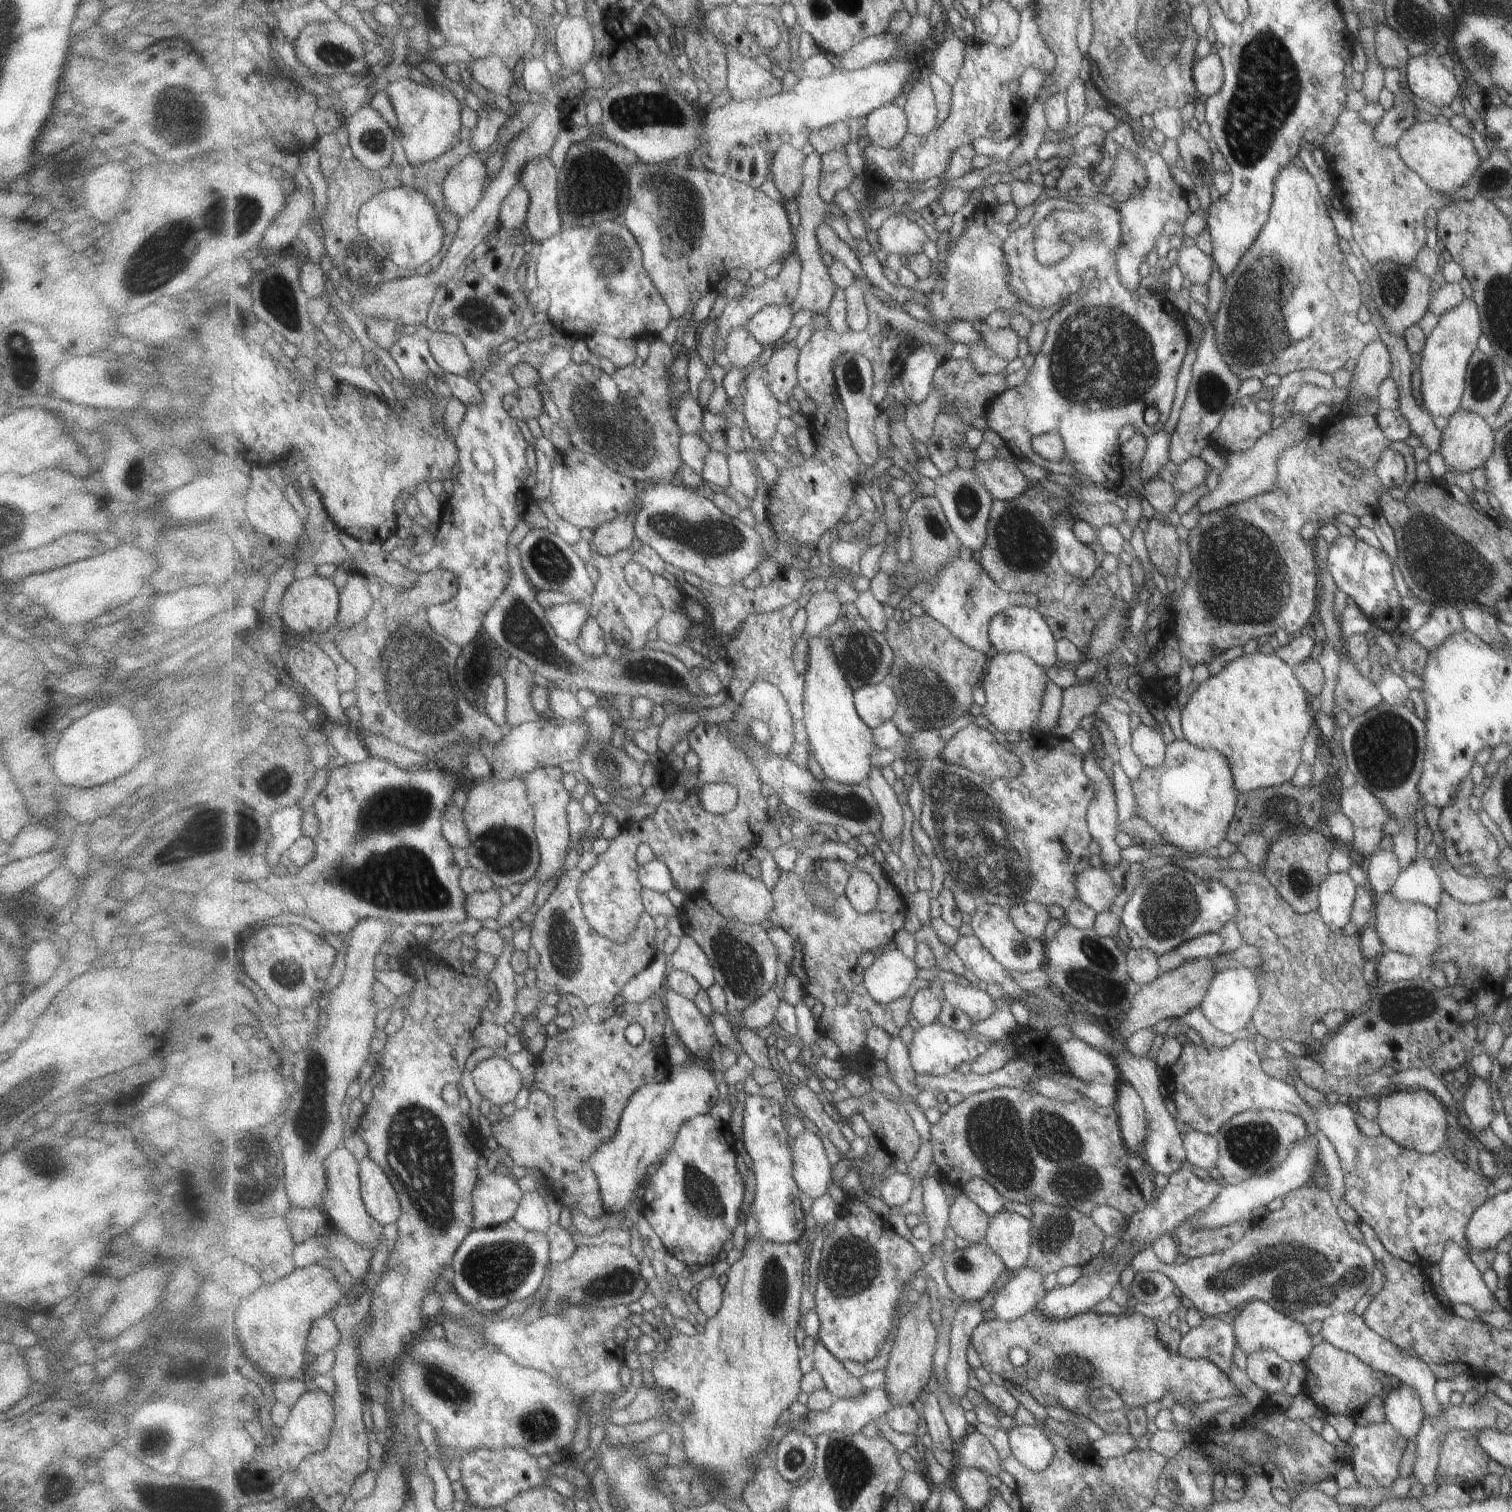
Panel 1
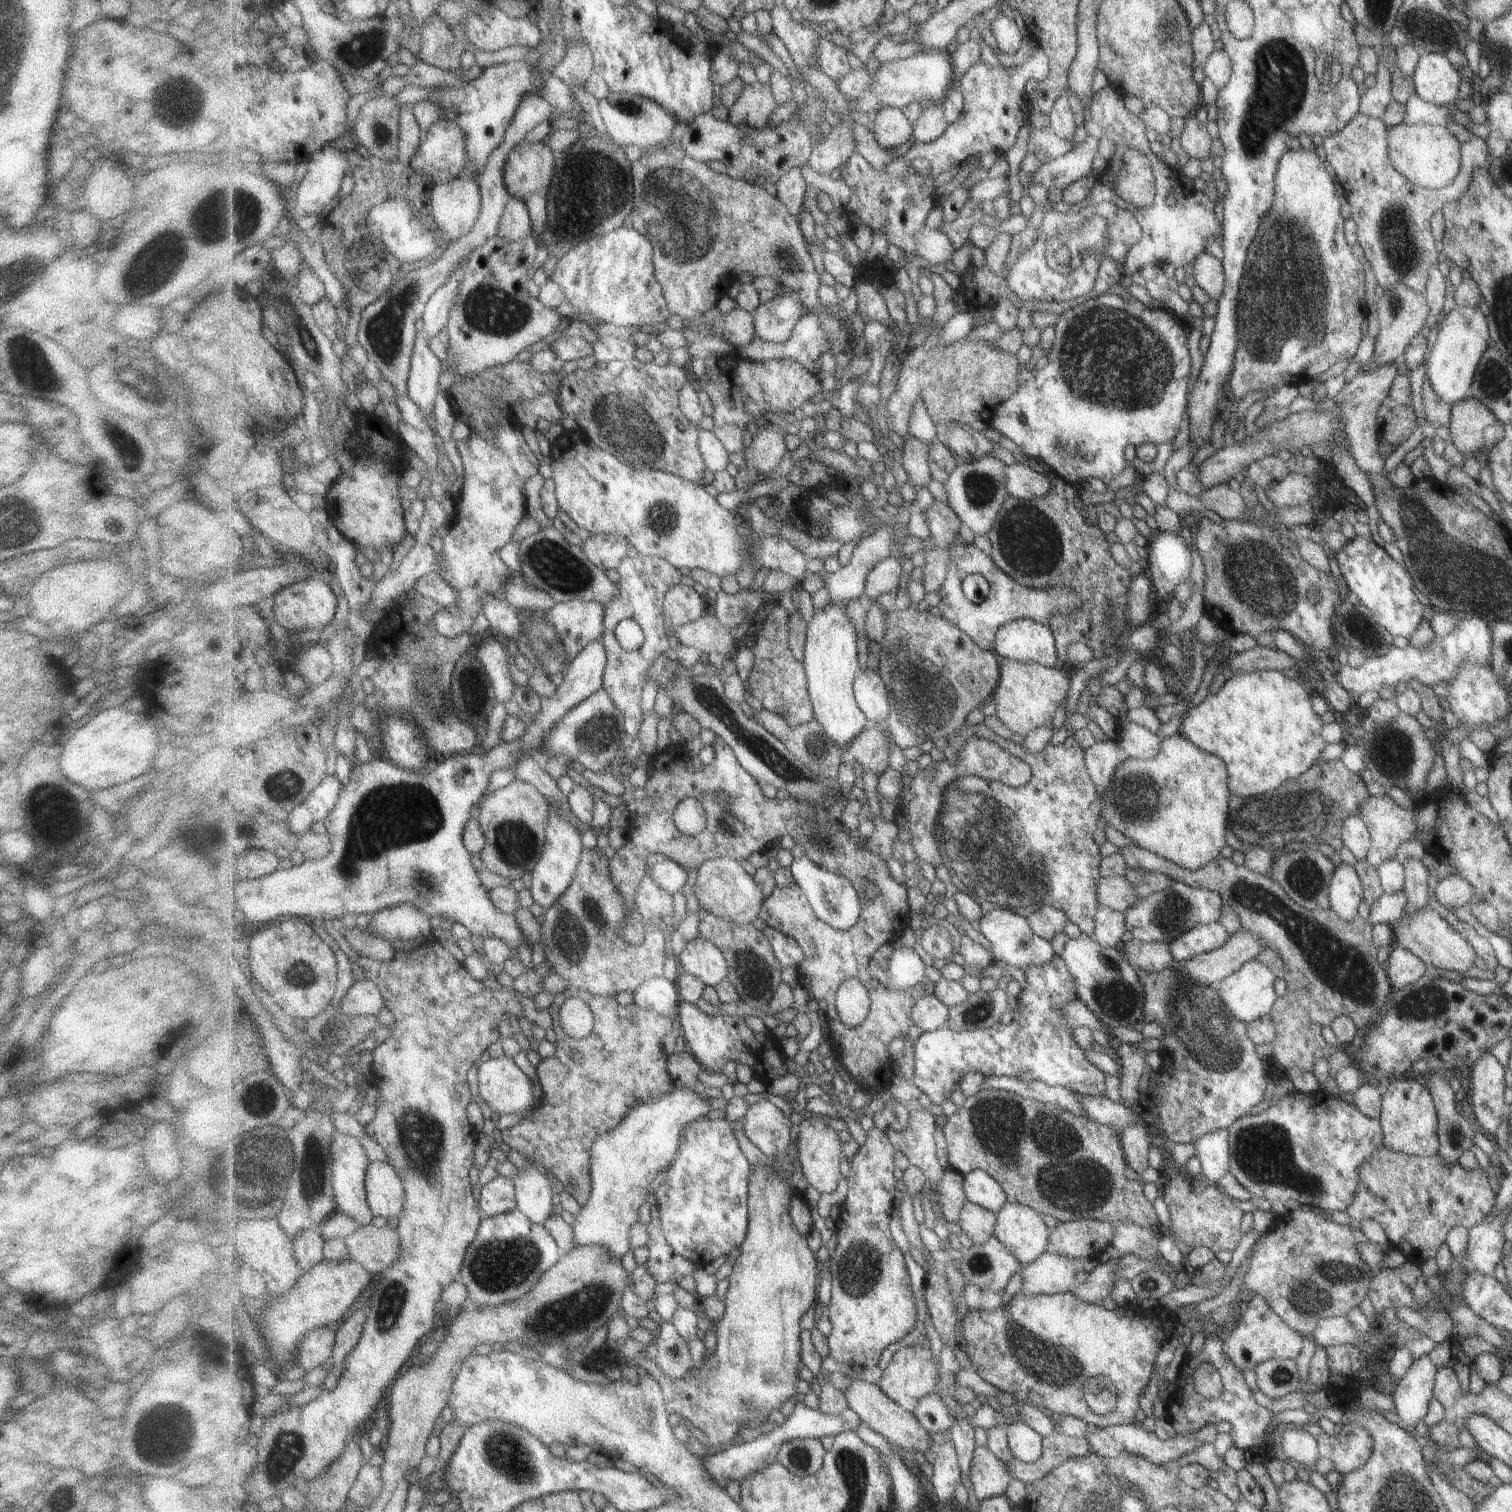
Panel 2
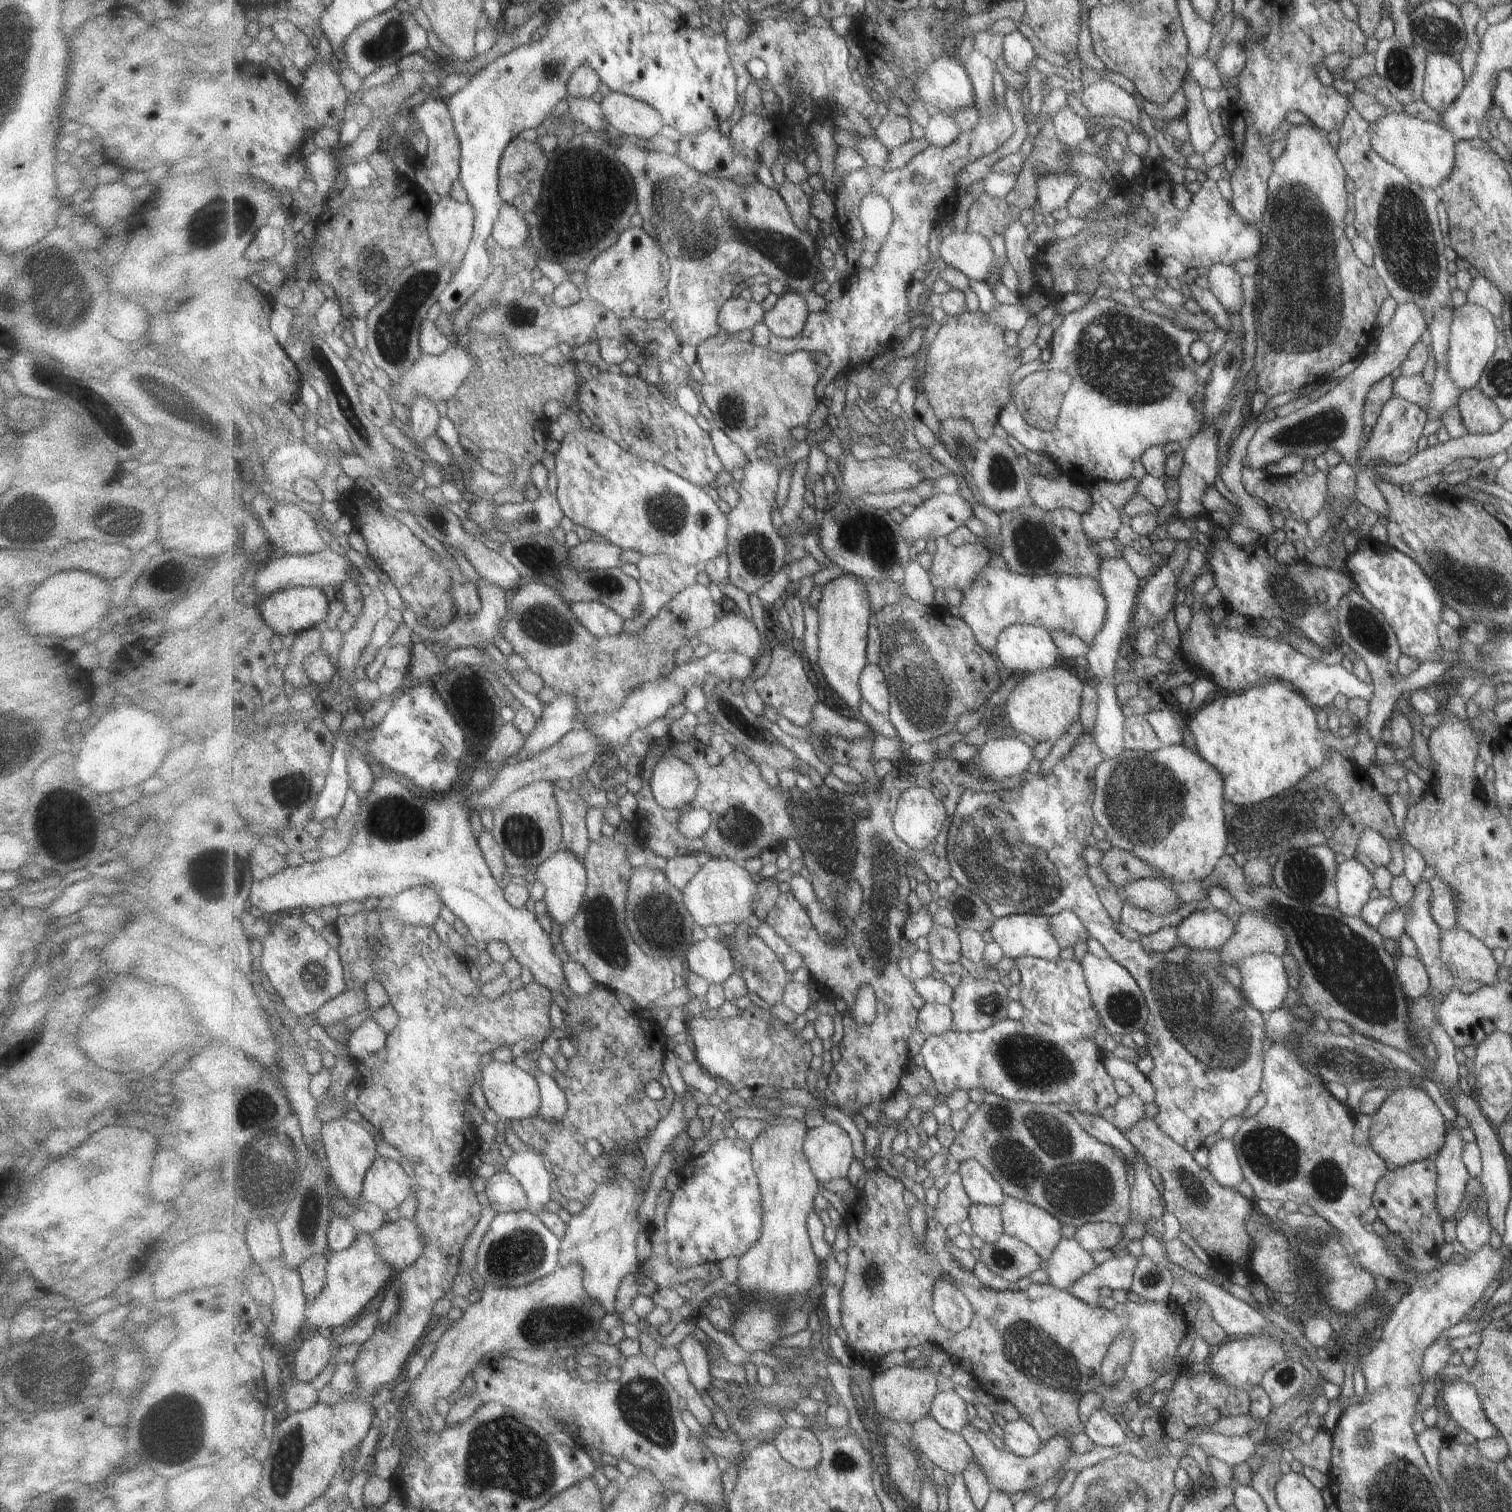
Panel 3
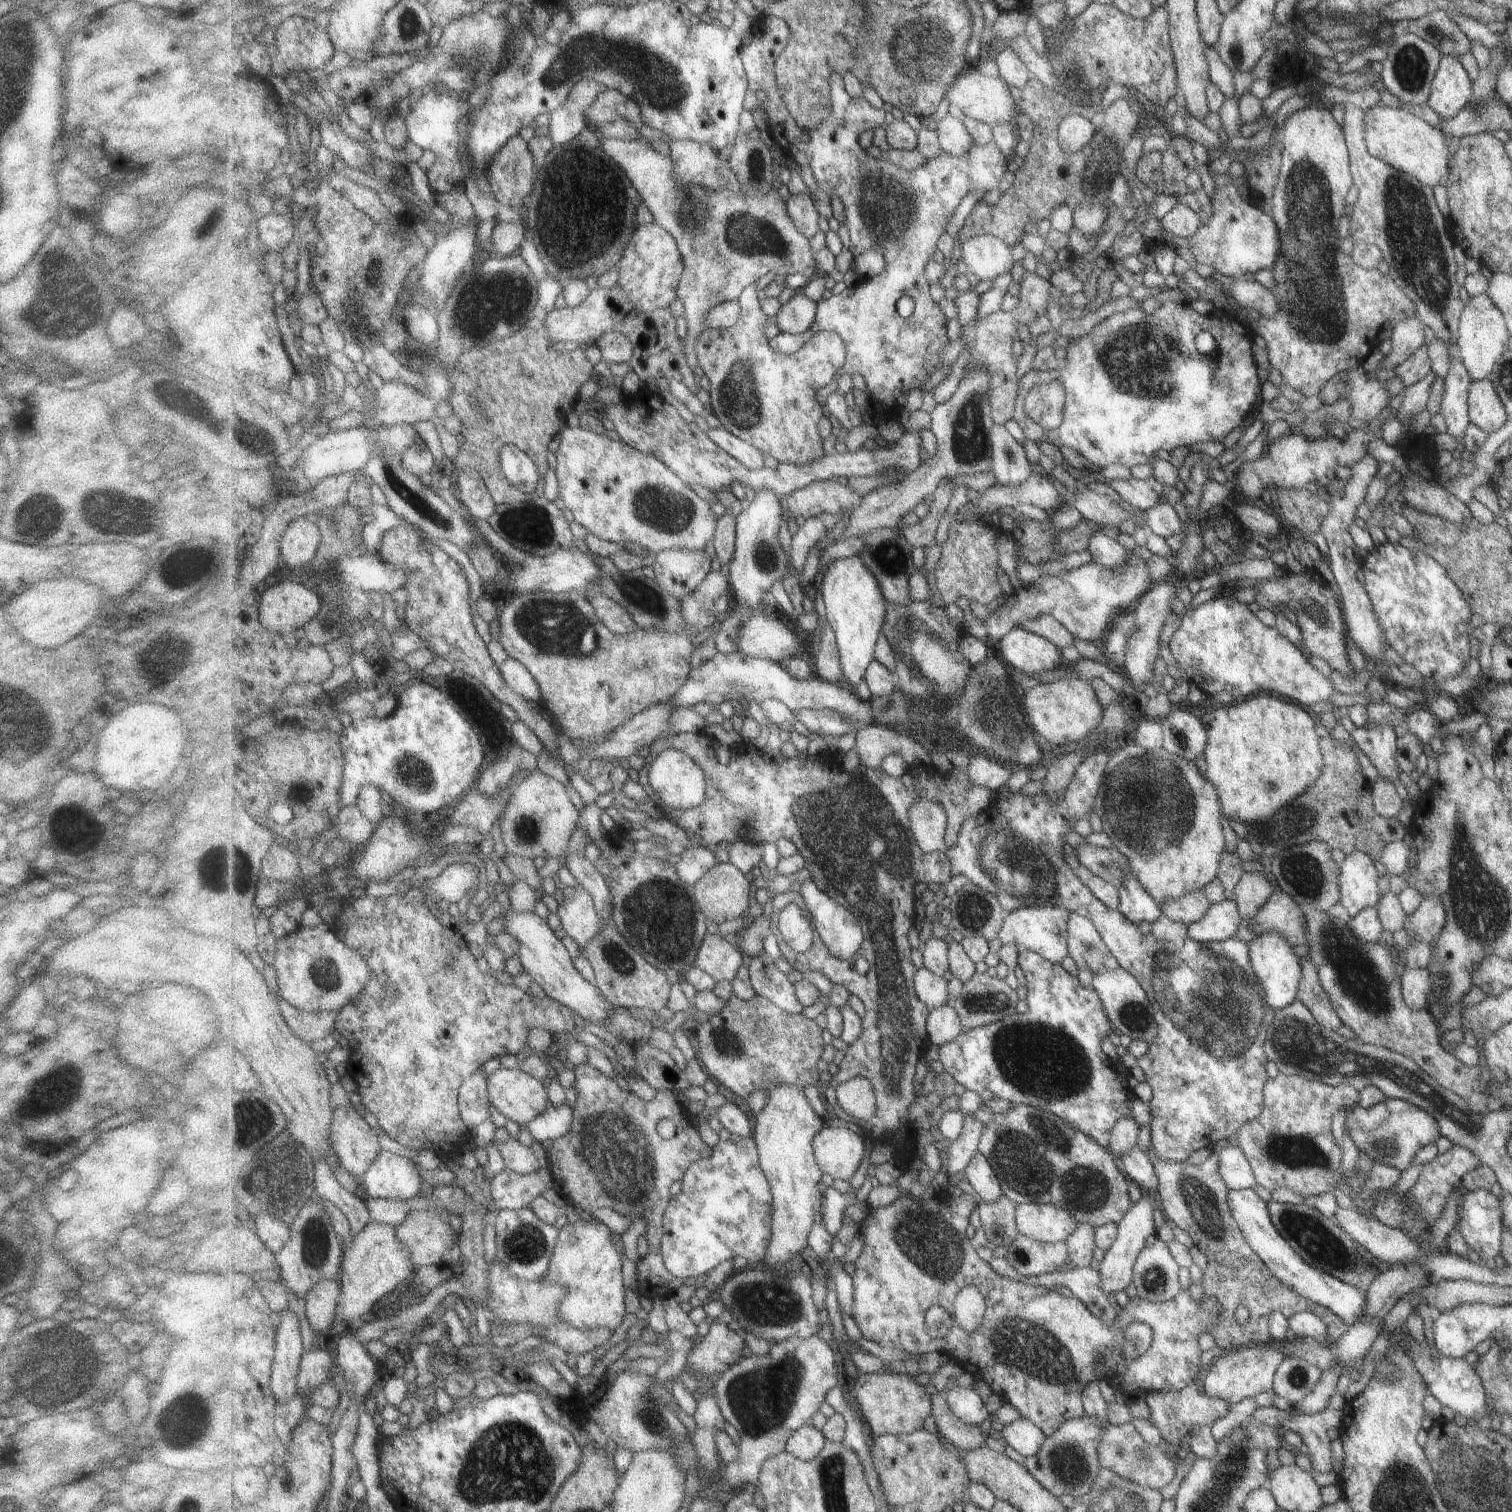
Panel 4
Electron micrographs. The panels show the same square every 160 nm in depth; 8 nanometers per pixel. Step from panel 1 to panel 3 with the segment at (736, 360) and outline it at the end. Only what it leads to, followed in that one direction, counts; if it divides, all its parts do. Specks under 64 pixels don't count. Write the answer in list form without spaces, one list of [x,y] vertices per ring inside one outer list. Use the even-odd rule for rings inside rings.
[[[735,294],[723,306],[718,316],[718,321],[722,330],[727,334],[739,334],[747,328],[754,328],[759,324],[766,315],[758,302],[745,300],[741,296]]]

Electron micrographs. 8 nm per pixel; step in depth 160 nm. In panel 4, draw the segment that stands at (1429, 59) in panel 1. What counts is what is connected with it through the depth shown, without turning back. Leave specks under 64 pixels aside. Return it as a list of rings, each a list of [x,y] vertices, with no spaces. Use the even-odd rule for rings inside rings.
[[[1442,55],[1430,82],[1427,106],[1439,117],[1454,117],[1470,100],[1470,83],[1467,73],[1457,58]]]

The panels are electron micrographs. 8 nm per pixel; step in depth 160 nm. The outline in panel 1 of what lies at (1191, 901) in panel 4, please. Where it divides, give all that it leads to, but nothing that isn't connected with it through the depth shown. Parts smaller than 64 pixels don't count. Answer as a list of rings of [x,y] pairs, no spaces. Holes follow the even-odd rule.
[[[1091,868],[1078,874],[1078,897],[1098,913],[1111,910],[1118,895],[1118,886],[1109,871]]]

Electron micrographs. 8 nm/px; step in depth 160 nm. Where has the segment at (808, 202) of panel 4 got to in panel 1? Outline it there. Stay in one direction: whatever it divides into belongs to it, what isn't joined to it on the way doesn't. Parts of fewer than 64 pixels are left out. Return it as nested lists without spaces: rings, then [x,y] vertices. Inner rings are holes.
[[[787,143],[779,147],[772,160],[773,181],[785,202],[797,198],[802,190],[806,155],[807,151]]]

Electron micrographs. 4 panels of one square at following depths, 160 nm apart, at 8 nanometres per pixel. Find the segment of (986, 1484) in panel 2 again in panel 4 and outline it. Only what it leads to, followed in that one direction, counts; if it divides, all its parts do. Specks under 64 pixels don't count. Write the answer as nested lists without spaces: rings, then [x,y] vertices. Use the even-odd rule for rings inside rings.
[[[943,1392],[933,1395],[932,1416],[937,1424],[937,1432],[959,1449],[976,1449],[985,1445],[981,1425],[964,1423],[955,1416]],[[1087,1414],[1068,1420],[1057,1432],[1046,1438],[1046,1442],[1035,1456],[1023,1458],[1022,1465],[1055,1496],[1070,1494],[1075,1499],[1085,1496],[1093,1488],[1099,1469],[1102,1468],[1098,1446],[1105,1431],[1105,1425]]]

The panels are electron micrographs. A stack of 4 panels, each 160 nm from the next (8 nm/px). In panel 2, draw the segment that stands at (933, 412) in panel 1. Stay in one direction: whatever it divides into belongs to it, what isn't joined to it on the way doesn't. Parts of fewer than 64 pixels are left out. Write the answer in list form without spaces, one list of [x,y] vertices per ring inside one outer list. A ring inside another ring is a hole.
[[[909,434],[905,438],[903,450],[900,464],[907,474],[908,483],[919,490],[925,487],[925,484],[932,478],[928,462],[930,445],[921,442],[913,434]]]

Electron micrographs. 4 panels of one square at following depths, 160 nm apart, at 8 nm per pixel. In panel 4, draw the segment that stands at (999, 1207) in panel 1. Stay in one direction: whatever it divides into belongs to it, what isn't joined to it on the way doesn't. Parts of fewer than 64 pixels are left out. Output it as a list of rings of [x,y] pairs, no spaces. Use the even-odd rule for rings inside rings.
[[[977,1153],[968,1162],[962,1174],[981,1200],[995,1202],[1004,1195],[1002,1181],[999,1180],[998,1172],[995,1172],[990,1160],[984,1154]]]

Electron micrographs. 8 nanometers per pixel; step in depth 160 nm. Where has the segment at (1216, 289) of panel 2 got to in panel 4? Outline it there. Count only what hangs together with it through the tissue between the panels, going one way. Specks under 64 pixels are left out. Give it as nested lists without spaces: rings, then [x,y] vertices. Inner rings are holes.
[[[1243,277],[1231,278],[1229,296],[1235,304],[1247,310],[1255,310],[1261,317],[1271,318],[1278,308],[1278,300],[1269,289],[1255,280],[1244,280]]]

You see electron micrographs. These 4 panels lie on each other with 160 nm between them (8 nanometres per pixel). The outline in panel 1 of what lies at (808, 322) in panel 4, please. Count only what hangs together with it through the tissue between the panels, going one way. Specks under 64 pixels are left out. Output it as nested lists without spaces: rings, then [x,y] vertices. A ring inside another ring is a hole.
[[[767,305],[751,317],[746,327],[762,345],[775,345],[785,339],[795,315],[791,305]]]

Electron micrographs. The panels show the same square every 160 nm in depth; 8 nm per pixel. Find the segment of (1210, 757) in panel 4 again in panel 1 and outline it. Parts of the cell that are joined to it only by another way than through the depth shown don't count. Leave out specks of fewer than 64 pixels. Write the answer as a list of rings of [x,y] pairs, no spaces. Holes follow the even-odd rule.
[[[1275,653],[1242,654],[1224,664],[1214,676],[1209,676],[1183,709],[1180,710],[1180,728],[1183,738],[1198,749],[1213,749],[1222,754],[1230,767],[1233,788],[1237,793],[1272,787],[1289,781],[1299,766],[1299,750],[1314,722],[1314,713],[1309,708],[1309,696],[1301,688],[1292,668]]]

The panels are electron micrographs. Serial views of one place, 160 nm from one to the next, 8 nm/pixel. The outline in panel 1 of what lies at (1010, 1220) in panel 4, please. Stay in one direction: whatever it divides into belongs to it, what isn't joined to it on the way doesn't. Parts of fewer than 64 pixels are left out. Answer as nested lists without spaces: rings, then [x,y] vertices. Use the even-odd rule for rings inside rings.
[[[961,1192],[950,1206],[950,1227],[970,1244],[983,1242],[990,1217],[974,1200]]]

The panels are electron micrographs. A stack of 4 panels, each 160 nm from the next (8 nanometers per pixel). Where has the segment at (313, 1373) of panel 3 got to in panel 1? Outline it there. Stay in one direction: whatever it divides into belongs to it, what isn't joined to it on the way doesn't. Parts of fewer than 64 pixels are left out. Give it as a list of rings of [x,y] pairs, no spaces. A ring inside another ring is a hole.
[[[330,1315],[317,1319],[311,1329],[306,1347],[311,1359],[333,1350],[341,1340],[341,1331]]]

